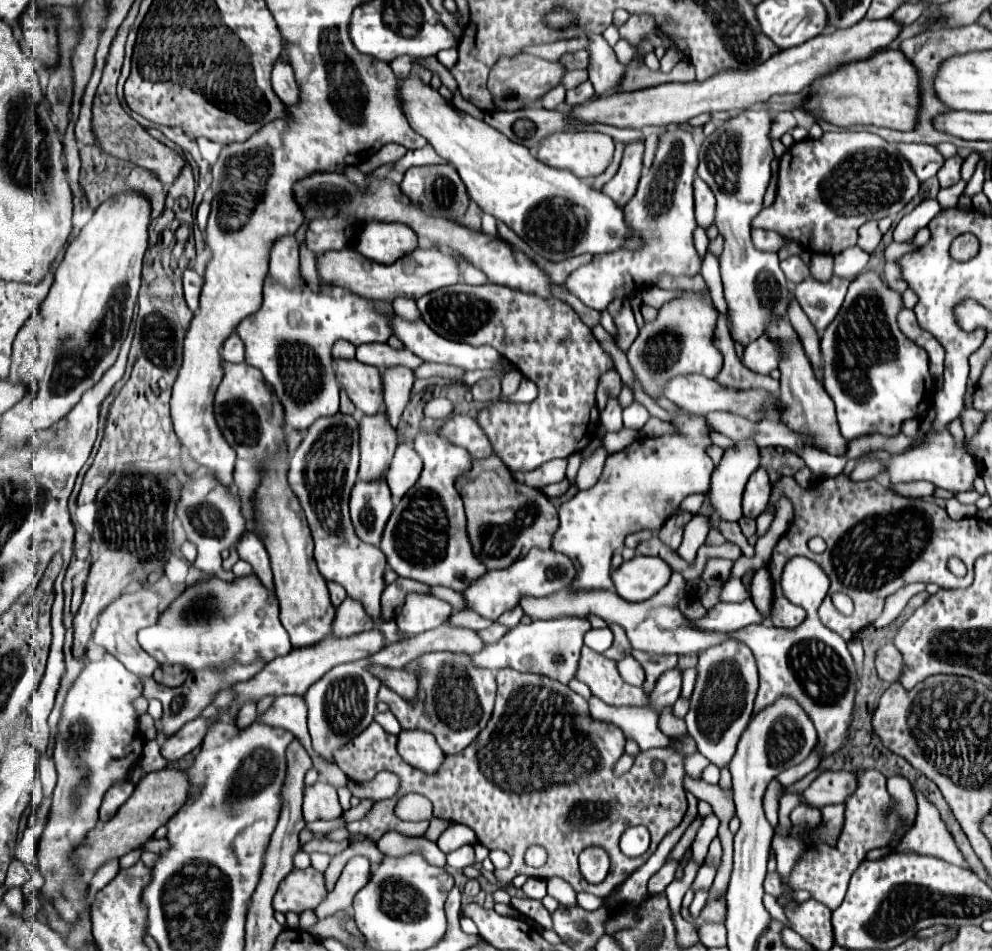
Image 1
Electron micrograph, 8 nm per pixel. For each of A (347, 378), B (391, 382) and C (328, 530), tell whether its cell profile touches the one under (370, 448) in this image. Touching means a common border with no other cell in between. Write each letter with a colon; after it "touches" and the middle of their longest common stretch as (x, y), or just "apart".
A: touches (371, 415)
B: touches (388, 423)
C: touches (359, 449)

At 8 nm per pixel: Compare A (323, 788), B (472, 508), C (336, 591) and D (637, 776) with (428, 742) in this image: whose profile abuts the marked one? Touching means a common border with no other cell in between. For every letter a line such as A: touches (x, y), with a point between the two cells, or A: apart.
A: apart
B: apart
C: apart
D: touches (413, 765)

